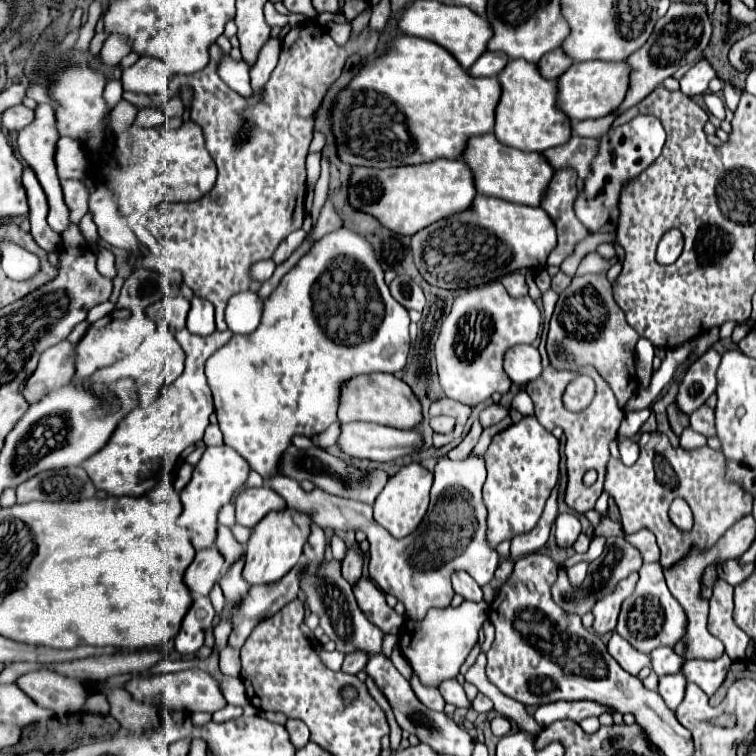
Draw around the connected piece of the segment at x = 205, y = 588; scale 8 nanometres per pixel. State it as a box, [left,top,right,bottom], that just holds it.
[184,547,224,595]

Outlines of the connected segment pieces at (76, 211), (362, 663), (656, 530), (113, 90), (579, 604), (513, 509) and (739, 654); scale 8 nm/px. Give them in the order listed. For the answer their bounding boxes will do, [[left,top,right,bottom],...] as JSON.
[[62,179,90,225],[342,651,368,673],[604,433,752,569],[104,79,122,109],[552,537,642,617],[484,417,558,549],[708,579,750,661]]

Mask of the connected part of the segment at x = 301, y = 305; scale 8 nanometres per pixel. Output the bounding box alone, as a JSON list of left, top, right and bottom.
[206,227,410,479]

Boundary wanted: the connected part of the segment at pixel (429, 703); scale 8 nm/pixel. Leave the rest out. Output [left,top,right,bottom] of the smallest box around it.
[410,675,446,711]

